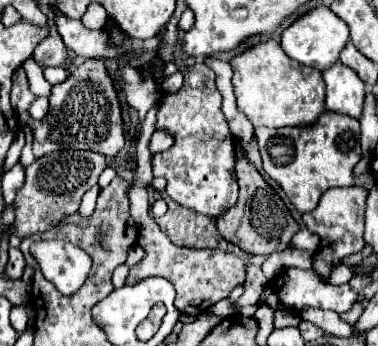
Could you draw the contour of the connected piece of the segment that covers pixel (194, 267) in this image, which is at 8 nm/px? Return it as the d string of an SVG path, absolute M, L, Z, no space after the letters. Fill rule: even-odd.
M153 106L147 112L147 118L143 122L143 130L141 130L141 138L137 142L137 172L135 178L127 190L129 202L131 202L131 217L139 227L139 240L137 244L145 250L145 256L141 262L137 262L131 270L129 270L129 278L127 284L137 284L139 280L147 278L147 276L163 276L167 278L175 290L177 290L177 310L181 314L191 314L193 308L197 306L199 312L209 310L215 302L223 300L229 296L229 292L235 286L241 286L245 282L245 262L229 252L223 250L193 250L193 248L179 248L175 246L165 232L161 232L161 228L157 226L157 222L151 218L149 206L149 194L147 194L147 186L151 184L153 176L151 176L151 152L147 148L151 134L155 132L155 114L157 114L157 106Z

